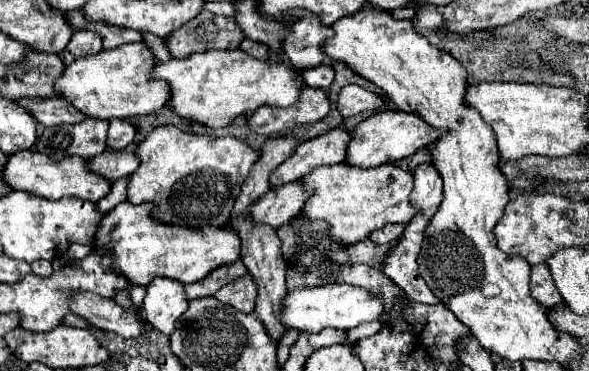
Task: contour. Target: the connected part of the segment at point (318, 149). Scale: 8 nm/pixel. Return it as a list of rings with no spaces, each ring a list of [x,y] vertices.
[[[338,126],[338,128],[328,130],[322,136],[302,142],[294,150],[294,154],[272,172],[272,176],[270,176],[272,188],[278,188],[288,182],[296,182],[302,176],[308,176],[314,168],[344,162],[346,148],[350,144],[350,136],[352,136],[352,132],[348,128]]]

